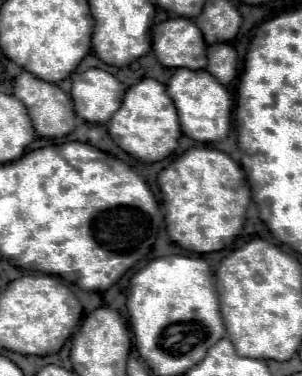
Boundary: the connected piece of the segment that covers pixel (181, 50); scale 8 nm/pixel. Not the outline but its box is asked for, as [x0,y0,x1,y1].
[152,17,206,67]

